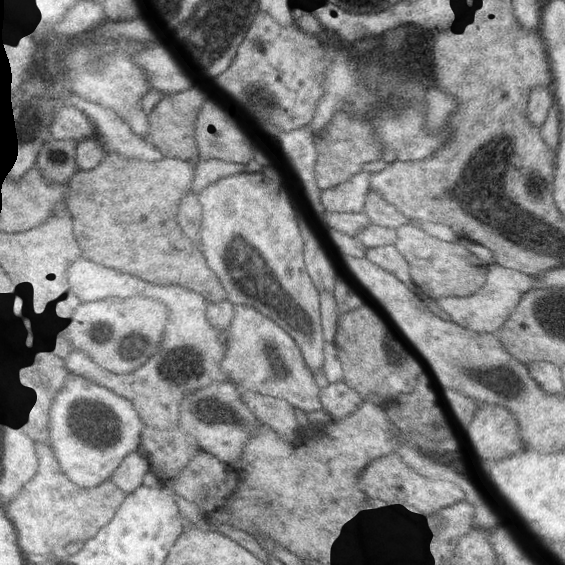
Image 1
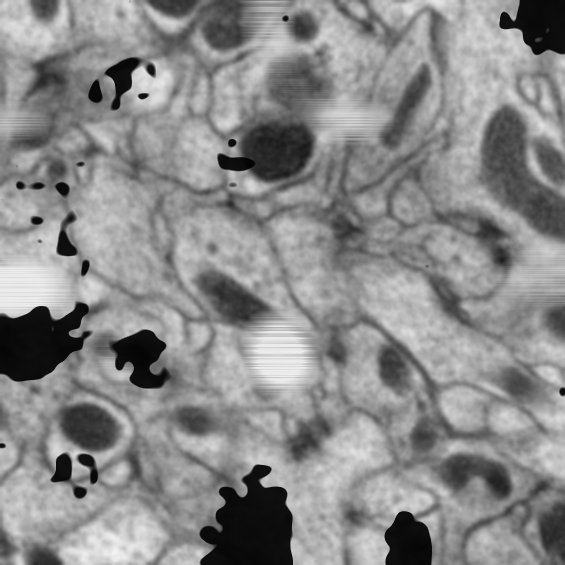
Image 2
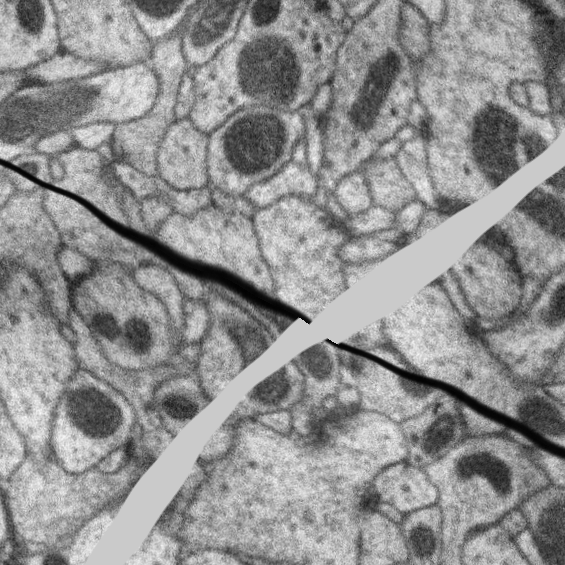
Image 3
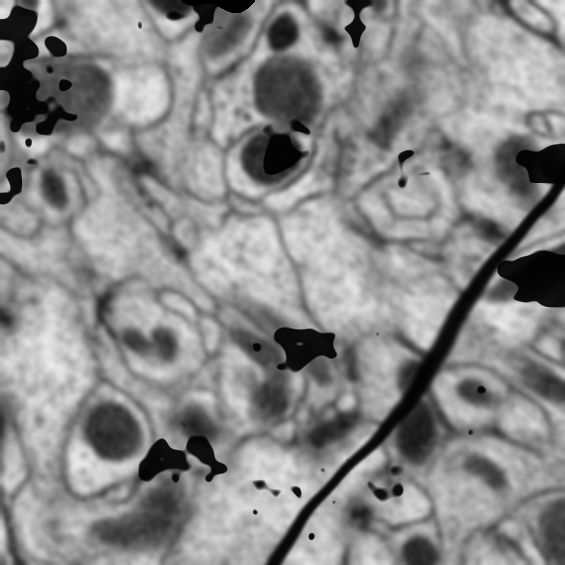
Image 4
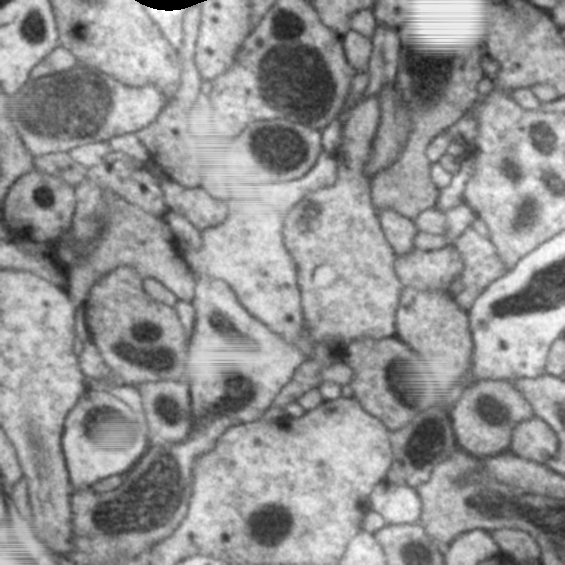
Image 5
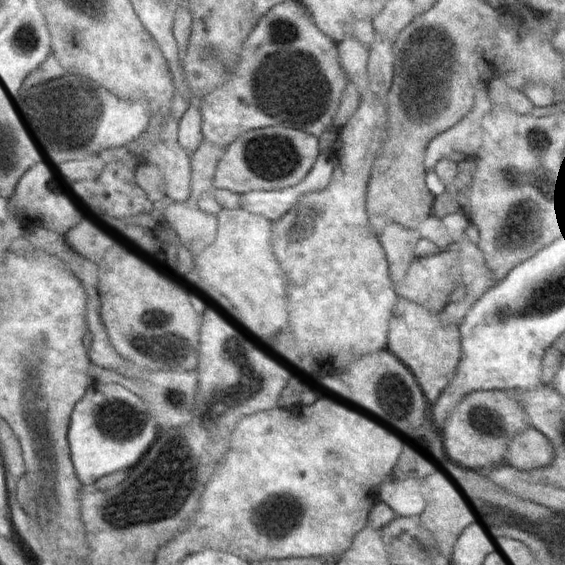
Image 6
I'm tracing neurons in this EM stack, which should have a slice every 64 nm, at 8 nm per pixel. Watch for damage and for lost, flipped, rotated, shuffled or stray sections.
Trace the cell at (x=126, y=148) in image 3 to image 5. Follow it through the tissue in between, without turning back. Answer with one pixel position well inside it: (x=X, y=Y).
(x=171, y=145)

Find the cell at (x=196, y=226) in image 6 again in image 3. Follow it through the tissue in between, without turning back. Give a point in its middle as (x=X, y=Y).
(x=186, y=202)

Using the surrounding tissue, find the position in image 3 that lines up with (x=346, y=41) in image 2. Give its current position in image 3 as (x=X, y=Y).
(x=302, y=19)

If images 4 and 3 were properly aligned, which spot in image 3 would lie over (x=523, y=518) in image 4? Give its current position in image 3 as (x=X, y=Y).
(x=522, y=516)

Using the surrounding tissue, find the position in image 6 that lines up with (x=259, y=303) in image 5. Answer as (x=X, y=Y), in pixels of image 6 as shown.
(x=248, y=315)

